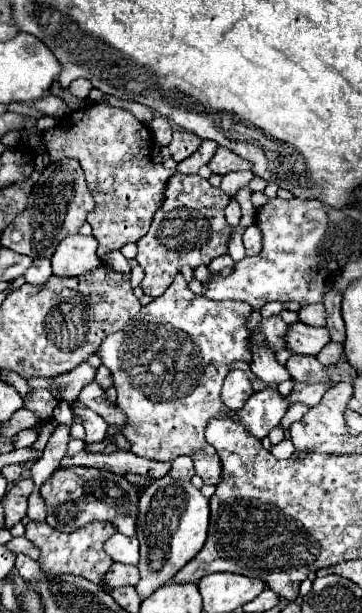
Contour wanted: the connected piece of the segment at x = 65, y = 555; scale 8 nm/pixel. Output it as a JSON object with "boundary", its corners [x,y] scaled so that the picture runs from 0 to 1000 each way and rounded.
{"boundary":[[[80,850],[80,856],[69,860],[69,876],[108,892],[113,905],[108,905],[108,922],[119,928],[124,938],[174,938],[174,935],[196,935],[196,938],[218,938],[235,941],[246,948],[257,948],[262,954],[290,961],[285,941],[301,931],[301,925],[312,922],[312,915],[301,912],[301,905],[290,905],[285,899],[285,886],[290,879],[301,879],[301,873],[312,873],[318,863],[307,853],[279,853],[279,850],[257,850],[240,860],[224,860],[207,869],[169,869],[157,863],[146,863],[141,856],[130,856],[124,850]]]}

